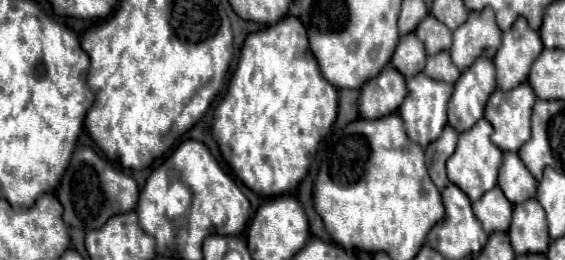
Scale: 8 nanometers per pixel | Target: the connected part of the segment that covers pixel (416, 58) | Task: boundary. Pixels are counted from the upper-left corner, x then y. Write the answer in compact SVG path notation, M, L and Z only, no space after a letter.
M416 34L402 36L390 64L396 70L400 70L406 78L412 78L412 74L420 74L424 70L424 62L426 62L426 50L424 44L416 38Z

